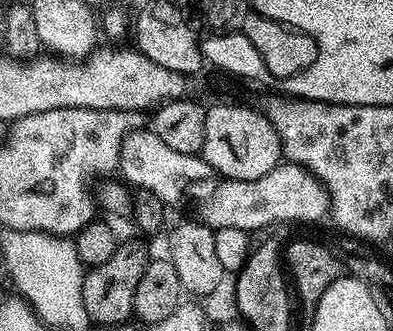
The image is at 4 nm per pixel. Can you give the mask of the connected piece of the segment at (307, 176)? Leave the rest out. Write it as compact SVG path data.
M291 162L277 164L270 174L262 174L257 180L224 180L215 190L208 205L204 208L203 223L215 230L222 226L238 226L238 230L255 233L255 228L264 228L267 224L276 224L279 220L320 220L330 212L330 199L327 187L313 172Z

